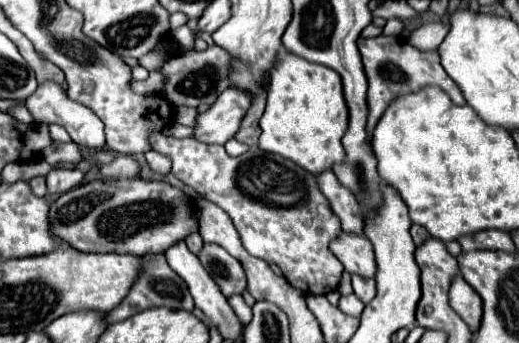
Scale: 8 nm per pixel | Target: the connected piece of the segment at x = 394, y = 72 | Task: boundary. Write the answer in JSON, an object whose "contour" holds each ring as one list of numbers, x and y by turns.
{"contour":[[376,36,376,38,360,38,358,42,360,52,362,52,362,62,364,62,364,70,368,76,368,134,374,130,376,122,380,120,382,112,386,110,386,106,404,92,412,92,418,90,426,84,436,84,440,88,444,88,444,92,452,98,454,104,466,104,460,88,454,84,454,80,450,80,450,76,446,76,442,64,440,64,440,56,436,50,430,52,422,52,410,44,406,44,404,38,400,36]]}

